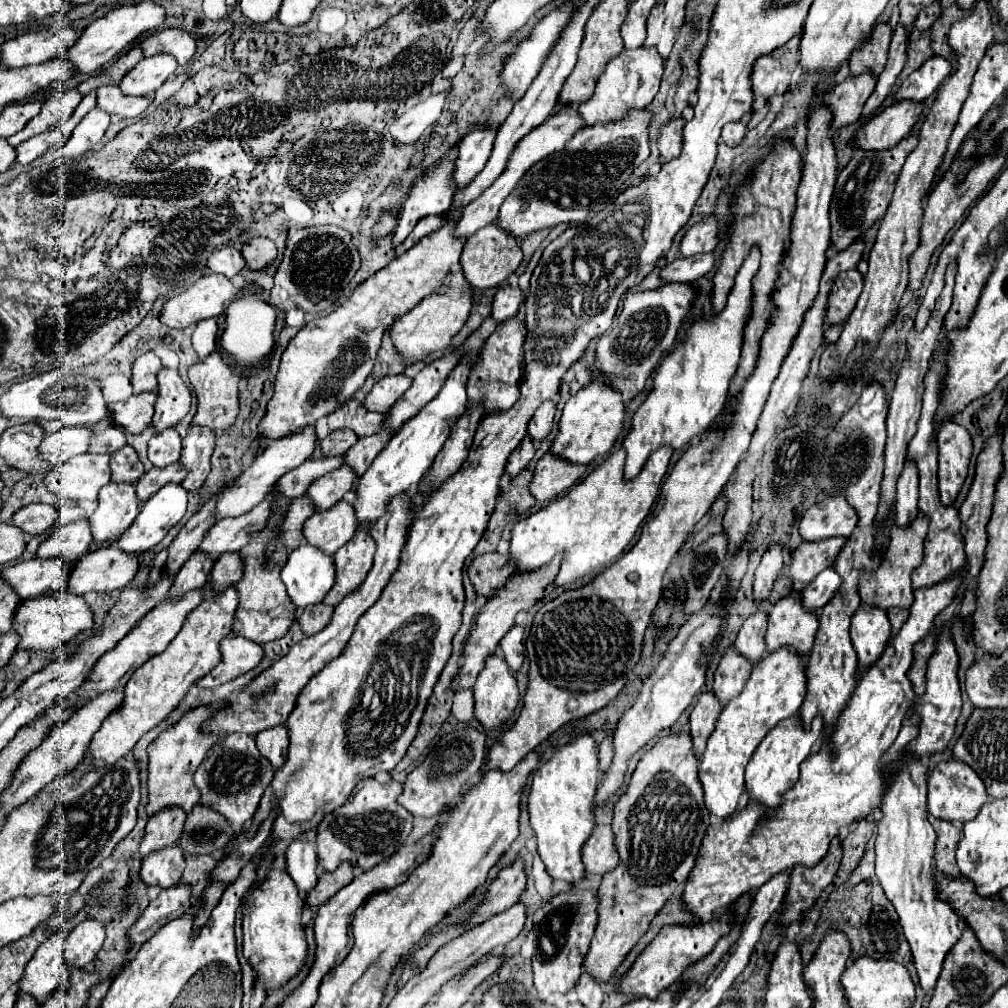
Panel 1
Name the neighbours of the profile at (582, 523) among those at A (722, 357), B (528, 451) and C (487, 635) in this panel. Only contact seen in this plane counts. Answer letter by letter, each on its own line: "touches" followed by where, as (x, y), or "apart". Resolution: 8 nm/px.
A: touches (644, 464)
B: apart
C: touches (535, 569)

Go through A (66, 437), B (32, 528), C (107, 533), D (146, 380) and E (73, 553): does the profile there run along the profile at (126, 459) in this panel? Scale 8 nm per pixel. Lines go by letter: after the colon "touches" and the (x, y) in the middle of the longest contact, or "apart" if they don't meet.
A: apart
B: apart
C: touches (122, 483)
D: apart
E: apart

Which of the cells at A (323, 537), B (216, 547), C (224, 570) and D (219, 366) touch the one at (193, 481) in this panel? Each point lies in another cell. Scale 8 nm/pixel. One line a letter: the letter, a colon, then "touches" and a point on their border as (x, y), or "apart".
A: apart
B: apart
C: apart
D: touches (207, 428)

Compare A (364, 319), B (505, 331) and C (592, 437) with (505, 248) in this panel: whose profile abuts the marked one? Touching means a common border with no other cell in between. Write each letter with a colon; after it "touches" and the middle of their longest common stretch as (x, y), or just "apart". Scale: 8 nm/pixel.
A: touches (461, 254)
B: apart
C: apart

